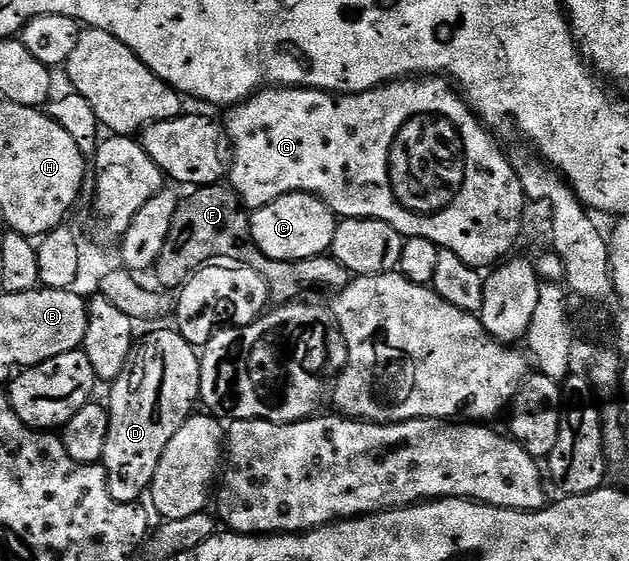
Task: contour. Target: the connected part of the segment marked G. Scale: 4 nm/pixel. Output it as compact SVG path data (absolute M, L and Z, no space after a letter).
M402 78L383 84L380 88L348 94L320 92L314 88L274 86L254 92L249 99L232 105L226 112L229 113L226 114L225 120L223 119L223 132L231 145L231 163L227 168L227 184L237 193L237 197L241 199L241 203L246 209L252 210L267 206L271 202L275 202L275 198L285 196L288 192L312 192L338 218L382 220L394 228L402 238L410 236L427 238L431 242L435 242L438 248L446 248L451 250L451 254L459 254L459 258L463 258L463 262L467 262L467 266L478 270L488 269L490 266L504 261L512 253L509 251L516 246L517 239L521 236L521 219L525 216L527 201L523 186L511 166L506 149L504 147L501 149L493 141L494 133L477 119L472 108L465 103L464 96L448 79Z

